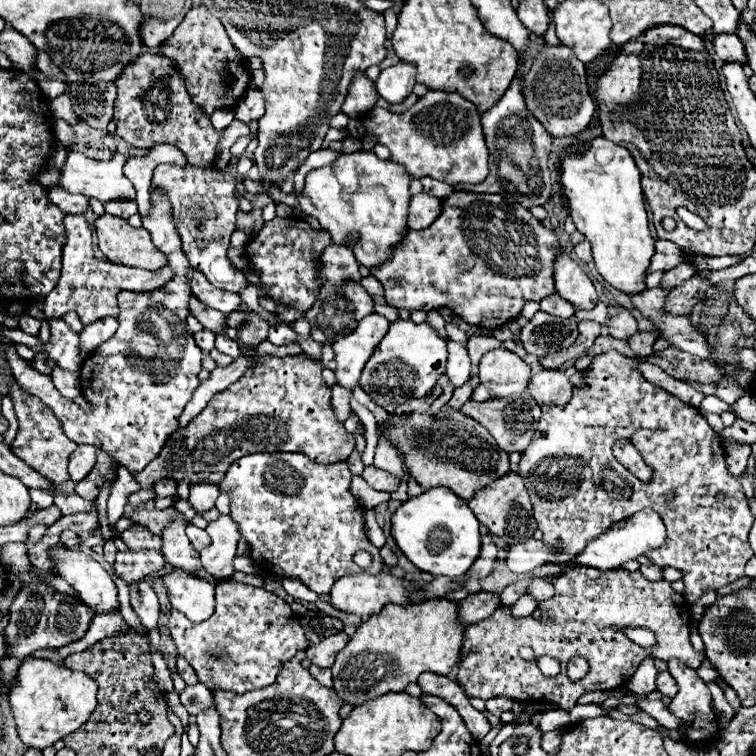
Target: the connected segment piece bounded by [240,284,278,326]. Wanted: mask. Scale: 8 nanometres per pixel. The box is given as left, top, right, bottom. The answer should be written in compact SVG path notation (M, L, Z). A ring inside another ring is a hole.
M248 285L248 287L240 293L240 297L253 312L257 313L263 319L266 319L271 326L278 323L278 319L276 319L273 313L266 311L259 305L258 288L255 285Z

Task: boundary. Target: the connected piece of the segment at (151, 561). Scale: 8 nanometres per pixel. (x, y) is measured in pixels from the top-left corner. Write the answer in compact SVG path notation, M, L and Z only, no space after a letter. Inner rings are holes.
M118 551L114 559L114 571L126 583L142 581L160 569L164 569L164 555L158 551Z

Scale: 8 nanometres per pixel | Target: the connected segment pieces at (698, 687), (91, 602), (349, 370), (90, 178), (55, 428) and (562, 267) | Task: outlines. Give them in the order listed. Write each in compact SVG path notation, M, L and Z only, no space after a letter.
M678 659L668 661L668 671L680 687L678 695L672 699L668 709L680 719L680 731L682 731L684 739L688 743L700 743L700 741L708 743L714 739L714 735L718 737L718 717L714 715L714 709L712 709L712 695L710 695L708 685L698 677L698 673L694 669L680 663Z
M64 545L50 549L50 559L56 563L56 571L66 579L80 595L82 603L96 613L114 613L120 609L118 591L110 573L94 559L80 551L70 551Z
M372 313L372 315L366 315L350 335L340 337L332 345L336 353L334 359L338 363L334 371L338 385L352 389L358 383L366 361L370 359L380 339L386 335L388 327L390 327L390 321L386 317Z
M68 151L68 159L62 167L62 179L60 179L60 187L64 187L70 193L80 193L86 197L96 197L100 203L106 201L120 201L120 199L136 199L136 191L132 187L132 183L124 177L122 173L122 165L128 157L122 153L114 153L108 161L96 161L96 159L88 159L84 153L80 151Z
M12 381L10 385L10 397L14 403L14 413L18 419L18 433L14 443L10 445L12 451L32 469L36 469L40 475L44 475L48 481L52 481L54 485L62 485L70 479L68 475L68 457L74 453L74 449L78 447L72 439L66 437L60 419L52 413L52 409L48 405L44 405L38 397L26 393L24 389L20 389L20 385L16 381Z
M560 253L554 263L556 293L574 305L574 309L594 309L598 303L598 293L590 277L572 261L566 253Z

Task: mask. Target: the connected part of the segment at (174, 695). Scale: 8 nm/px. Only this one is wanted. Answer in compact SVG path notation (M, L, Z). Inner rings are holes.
M175 690L166 694L166 703L167 708L174 712L174 714L180 719L184 731L187 731L189 713L181 704L179 694Z

